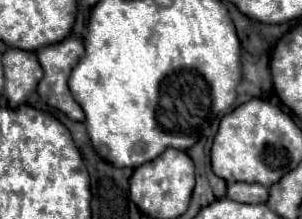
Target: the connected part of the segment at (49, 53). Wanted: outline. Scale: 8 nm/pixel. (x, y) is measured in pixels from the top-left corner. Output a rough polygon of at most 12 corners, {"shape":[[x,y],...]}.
{"shape":[[71,36],[37,50],[45,72],[37,94],[71,120],[85,114],[67,80],[83,56]]}

